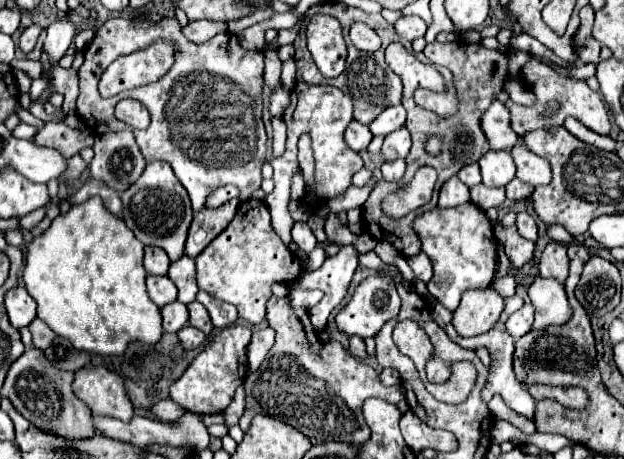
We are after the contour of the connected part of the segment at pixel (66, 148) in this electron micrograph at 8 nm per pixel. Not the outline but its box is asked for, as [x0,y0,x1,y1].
[35,122,93,158]

